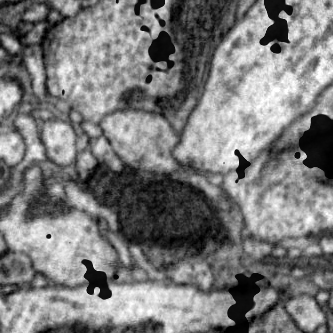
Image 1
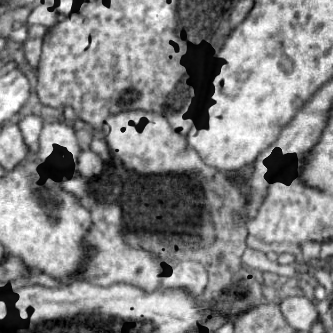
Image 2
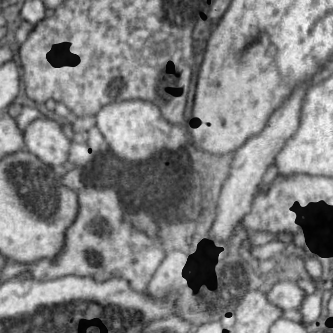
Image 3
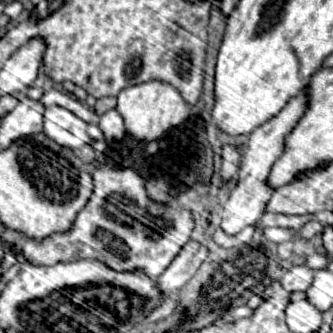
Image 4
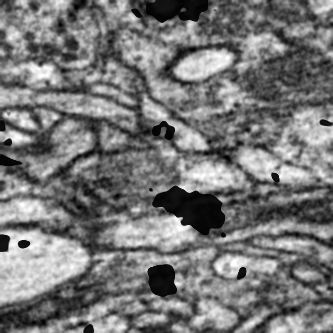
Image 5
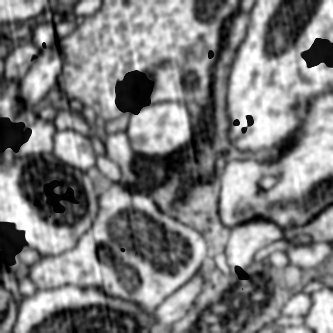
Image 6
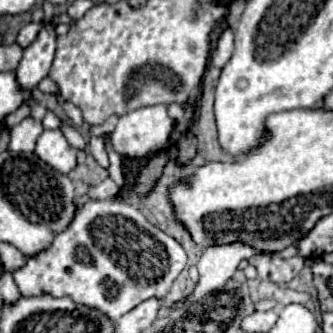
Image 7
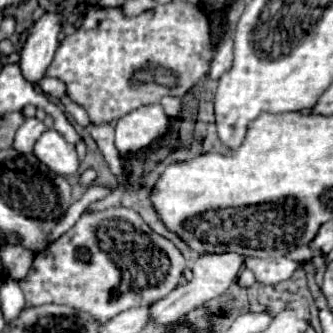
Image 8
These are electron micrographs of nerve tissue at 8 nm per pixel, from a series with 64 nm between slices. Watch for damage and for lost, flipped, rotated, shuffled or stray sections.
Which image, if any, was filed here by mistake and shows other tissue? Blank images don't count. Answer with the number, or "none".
5

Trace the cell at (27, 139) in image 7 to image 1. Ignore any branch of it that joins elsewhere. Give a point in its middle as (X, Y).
(10, 147)

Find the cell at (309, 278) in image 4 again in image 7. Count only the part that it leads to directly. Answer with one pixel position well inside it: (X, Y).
(257, 323)

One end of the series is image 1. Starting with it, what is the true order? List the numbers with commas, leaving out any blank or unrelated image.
1, 2, 3, 4, 6, 7, 8

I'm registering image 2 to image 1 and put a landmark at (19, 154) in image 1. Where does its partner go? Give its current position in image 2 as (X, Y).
(19, 154)

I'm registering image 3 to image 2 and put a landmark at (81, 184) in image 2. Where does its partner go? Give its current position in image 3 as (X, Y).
(73, 177)

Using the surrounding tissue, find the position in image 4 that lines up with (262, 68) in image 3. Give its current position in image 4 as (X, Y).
(279, 49)

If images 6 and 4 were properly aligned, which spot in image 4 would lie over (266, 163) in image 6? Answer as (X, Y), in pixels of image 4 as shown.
(257, 140)

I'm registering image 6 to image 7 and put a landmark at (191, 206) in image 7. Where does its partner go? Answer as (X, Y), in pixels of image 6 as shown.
(211, 199)

